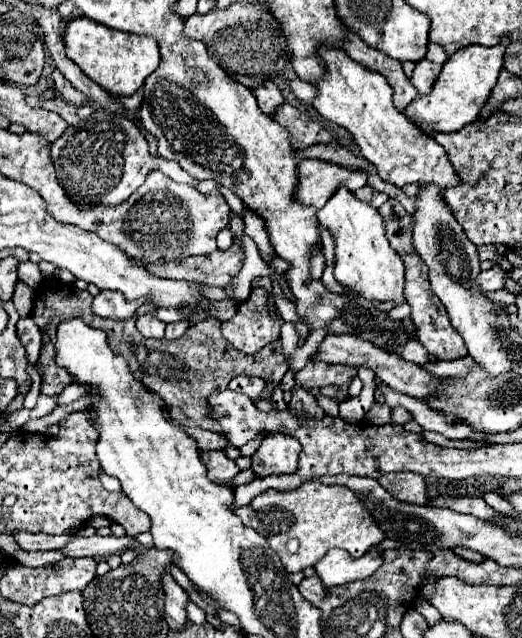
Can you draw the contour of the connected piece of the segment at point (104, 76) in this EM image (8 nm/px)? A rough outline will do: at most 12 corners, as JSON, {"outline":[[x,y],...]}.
{"outline":[[86,16],[66,56],[110,94],[134,94],[160,62],[150,36]]}

